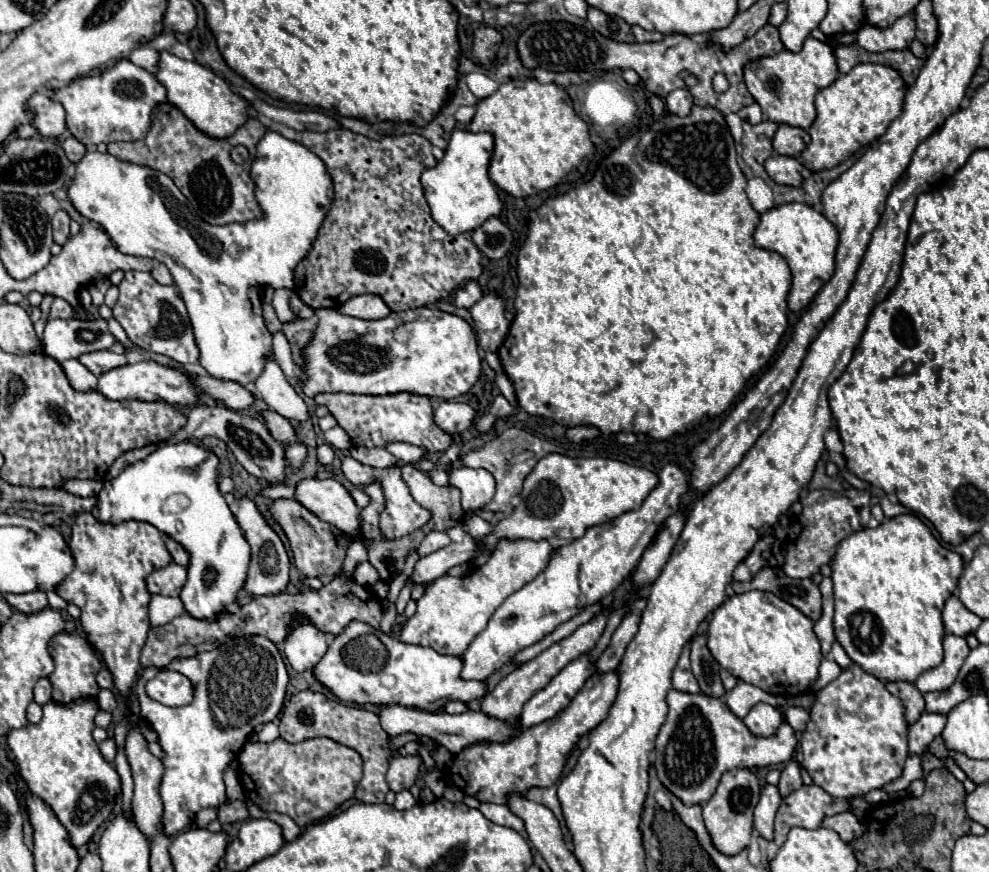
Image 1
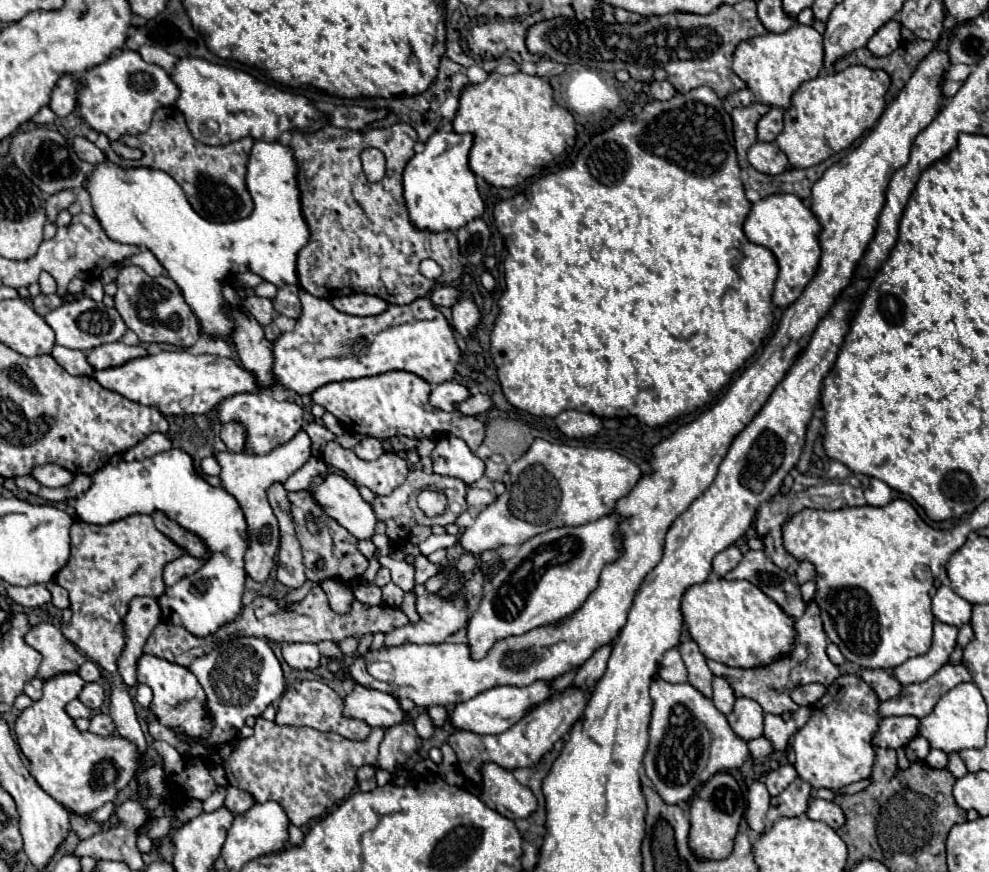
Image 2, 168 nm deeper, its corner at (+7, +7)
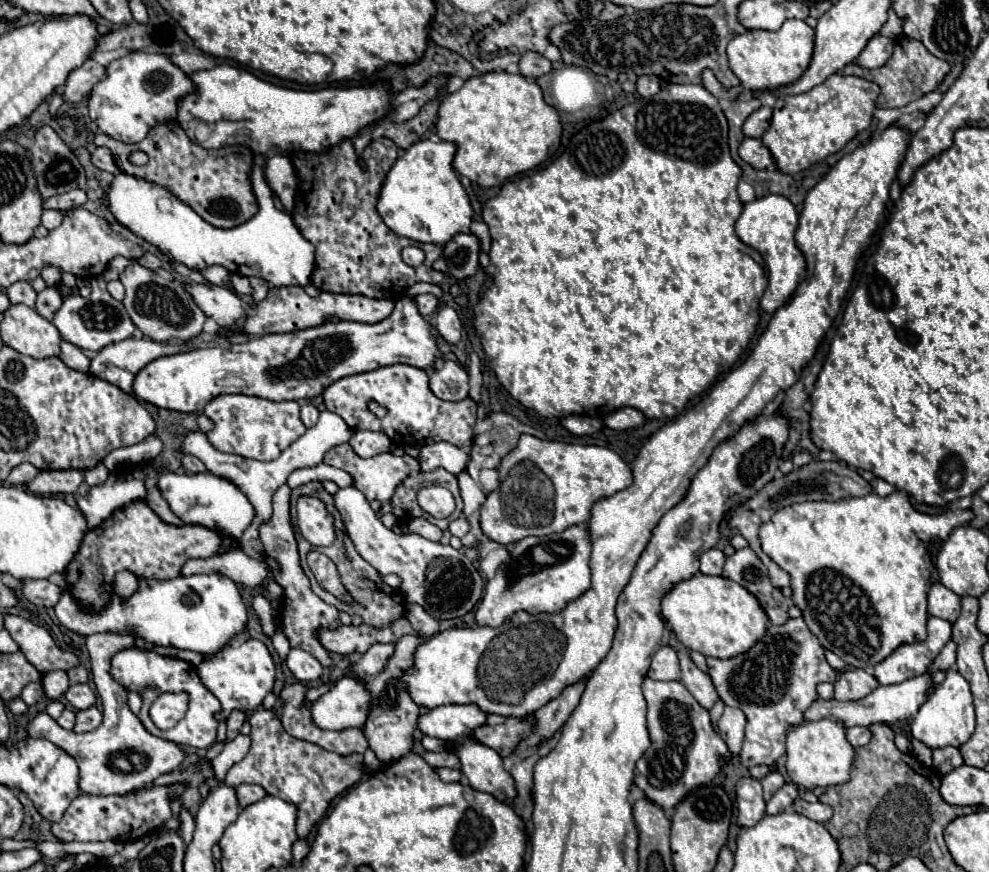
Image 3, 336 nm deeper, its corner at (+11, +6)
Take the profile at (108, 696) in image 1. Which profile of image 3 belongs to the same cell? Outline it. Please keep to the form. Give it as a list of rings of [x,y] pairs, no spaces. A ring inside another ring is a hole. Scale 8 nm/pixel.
[[[73,684],[73,686],[69,686],[65,698],[67,698],[69,706],[75,708],[75,710],[85,710],[85,708],[95,704],[95,694],[93,694],[93,690],[87,684]]]

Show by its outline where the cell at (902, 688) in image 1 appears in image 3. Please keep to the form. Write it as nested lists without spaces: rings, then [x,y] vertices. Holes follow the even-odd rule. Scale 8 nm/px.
[[[845,670],[841,678],[835,682],[835,698],[837,700],[861,700],[871,690],[875,690],[879,682],[873,674],[865,670]]]

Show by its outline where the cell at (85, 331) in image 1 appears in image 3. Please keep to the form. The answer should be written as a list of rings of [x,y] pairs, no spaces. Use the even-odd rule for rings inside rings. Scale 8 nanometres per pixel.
[[[103,276],[93,280],[93,294],[89,298],[83,298],[79,294],[71,294],[63,306],[59,308],[59,312],[53,318],[55,328],[61,332],[63,340],[79,346],[81,350],[93,350],[99,352],[101,348],[105,348],[107,344],[119,342],[119,340],[127,340],[133,336],[135,326],[129,318],[129,314],[125,312],[123,304],[117,302],[105,288],[105,280]]]

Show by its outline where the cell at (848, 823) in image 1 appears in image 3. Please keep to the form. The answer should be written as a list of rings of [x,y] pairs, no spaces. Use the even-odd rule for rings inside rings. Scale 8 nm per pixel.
[[[797,798],[797,800],[793,802],[793,810],[799,812],[799,814],[803,814],[803,816],[807,816],[807,818],[811,818],[811,820],[815,820],[815,822],[821,822],[821,824],[827,822],[827,820],[831,818],[831,814],[833,814],[831,806],[821,804],[821,802],[811,804],[811,802],[803,800],[803,798]]]

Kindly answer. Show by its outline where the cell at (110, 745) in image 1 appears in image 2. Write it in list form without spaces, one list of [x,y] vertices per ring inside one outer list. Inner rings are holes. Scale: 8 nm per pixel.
[[[99,713],[99,715],[93,715],[93,717],[91,717],[91,727],[89,727],[89,731],[95,733],[95,735],[101,735],[101,737],[109,737],[109,735],[113,735],[115,727],[113,727],[113,721],[111,721],[109,715]]]

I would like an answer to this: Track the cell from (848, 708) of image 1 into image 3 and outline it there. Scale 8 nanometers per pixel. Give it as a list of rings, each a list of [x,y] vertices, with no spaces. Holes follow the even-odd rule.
[[[829,718],[817,722],[803,722],[787,734],[787,774],[789,780],[805,790],[815,786],[843,784],[851,776],[851,764],[855,760],[855,748],[845,738],[845,726]]]

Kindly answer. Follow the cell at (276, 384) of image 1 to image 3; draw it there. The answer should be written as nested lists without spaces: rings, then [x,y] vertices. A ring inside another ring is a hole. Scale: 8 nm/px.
[[[187,282],[187,292],[195,298],[197,306],[223,328],[229,328],[235,320],[245,316],[243,302],[235,296],[233,290],[215,286],[215,284],[193,284]]]

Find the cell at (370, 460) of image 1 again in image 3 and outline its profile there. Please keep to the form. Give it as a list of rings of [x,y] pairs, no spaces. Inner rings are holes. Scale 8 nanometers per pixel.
[[[355,430],[349,444],[361,458],[371,458],[381,452],[389,452],[393,446],[389,436],[381,432],[371,432],[371,430]]]

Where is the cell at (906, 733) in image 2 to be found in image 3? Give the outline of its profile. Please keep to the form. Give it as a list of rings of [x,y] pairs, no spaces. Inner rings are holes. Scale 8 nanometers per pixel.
[[[851,726],[851,728],[845,730],[845,734],[847,734],[849,744],[855,746],[855,748],[857,746],[865,746],[869,742],[869,738],[871,738],[869,728],[863,728],[863,726]]]

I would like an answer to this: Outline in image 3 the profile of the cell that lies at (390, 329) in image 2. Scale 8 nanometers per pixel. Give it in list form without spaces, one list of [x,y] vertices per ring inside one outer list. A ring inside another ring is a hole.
[[[401,298],[397,300],[393,314],[377,324],[337,320],[289,334],[265,334],[259,338],[249,338],[247,342],[231,344],[227,348],[213,344],[157,358],[137,374],[133,382],[133,396],[137,400],[147,400],[159,408],[179,412],[203,412],[205,404],[221,394],[247,394],[265,400],[305,400],[323,394],[323,390],[331,382],[337,382],[339,378],[351,374],[361,374],[391,364],[411,364],[427,370],[435,362],[435,358],[437,358],[437,342],[435,336],[429,332],[429,322],[419,314],[411,298]]]

